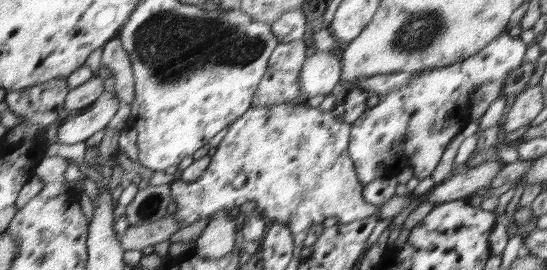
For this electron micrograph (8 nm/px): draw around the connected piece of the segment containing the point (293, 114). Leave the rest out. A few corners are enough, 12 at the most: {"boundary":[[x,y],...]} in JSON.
{"boundary":[[251,108],[203,176],[172,181],[181,228],[254,202],[295,246],[371,217],[350,124]]}

